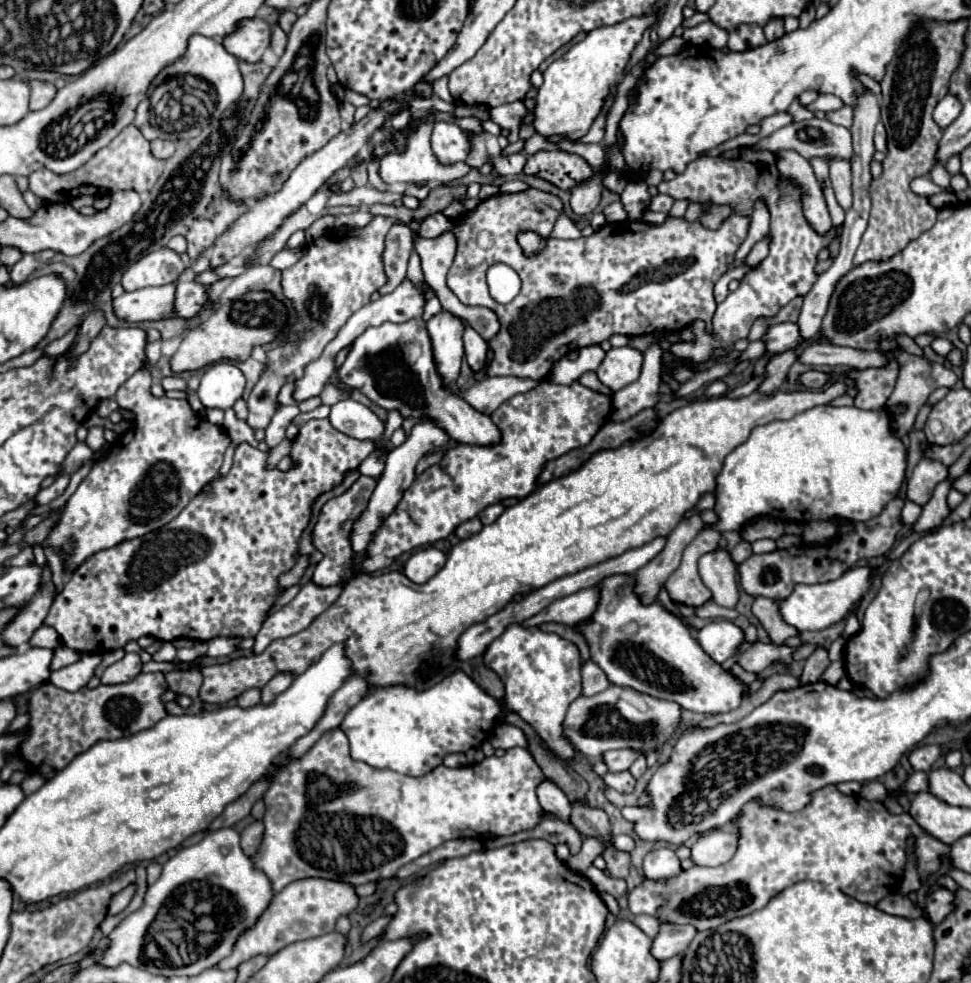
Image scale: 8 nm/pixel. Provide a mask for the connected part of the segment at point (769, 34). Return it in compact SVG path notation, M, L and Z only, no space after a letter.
M773 19L773 21L765 27L765 37L767 37L767 41L771 43L771 41L781 39L781 35L783 35L783 21L781 21L781 19Z

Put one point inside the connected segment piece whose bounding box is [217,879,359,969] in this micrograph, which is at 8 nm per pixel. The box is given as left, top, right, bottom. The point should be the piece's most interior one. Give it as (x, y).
(308, 908)

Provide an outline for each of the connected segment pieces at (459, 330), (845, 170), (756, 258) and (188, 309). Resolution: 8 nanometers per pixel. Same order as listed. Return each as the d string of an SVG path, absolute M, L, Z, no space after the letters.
M441 309L435 317L427 321L427 329L433 341L433 355L443 375L445 383L451 385L459 377L459 367L463 359L463 331L465 323L451 311Z
M831 163L829 173L831 173L831 183L835 189L837 203L847 211L853 201L853 197L851 197L851 167L849 167L849 163Z
M765 235L765 237L751 249L751 253L747 255L747 263L745 263L745 265L759 265L759 263L767 257L767 253L769 253L769 241L771 241L771 237Z
M179 281L177 283L177 301L175 301L175 317L191 319L199 309L207 303L209 295L205 285L197 281Z

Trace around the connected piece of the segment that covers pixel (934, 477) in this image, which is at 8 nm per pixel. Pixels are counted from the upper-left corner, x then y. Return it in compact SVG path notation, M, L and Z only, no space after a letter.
M923 457L907 479L907 499L925 505L937 483L947 479L947 467L935 459Z

